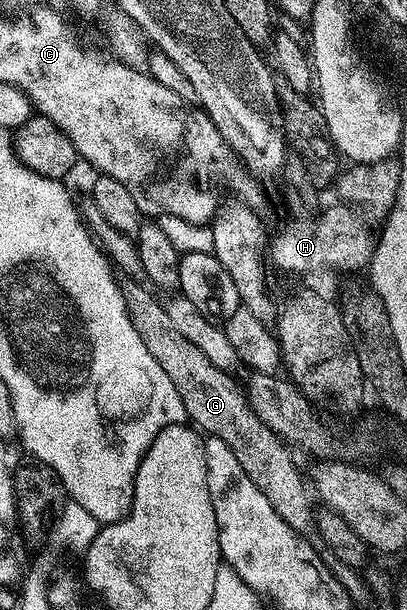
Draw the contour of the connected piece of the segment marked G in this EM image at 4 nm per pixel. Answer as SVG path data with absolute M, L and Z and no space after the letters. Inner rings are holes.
M137 279L124 282L123 292L129 317L139 335L143 335L147 349L151 355L155 355L163 371L167 371L171 383L175 383L175 391L179 391L179 399L183 399L186 418L202 434L223 439L223 443L235 451L235 459L239 459L243 471L247 471L247 479L251 479L251 483L255 483L255 487L267 495L267 503L275 507L283 523L299 534L308 534L308 529L312 530L315 525L314 498L306 478L305 481L301 478L293 462L294 454L290 446L277 437L275 431L271 431L271 427L259 419L259 415L255 415L242 386L228 377L230 374L226 370L215 367L215 363L211 363L211 359L207 359L207 355L203 355L195 343L187 343L187 339L183 339L183 335L171 327L171 319L167 319L167 311L160 300L156 301Z

